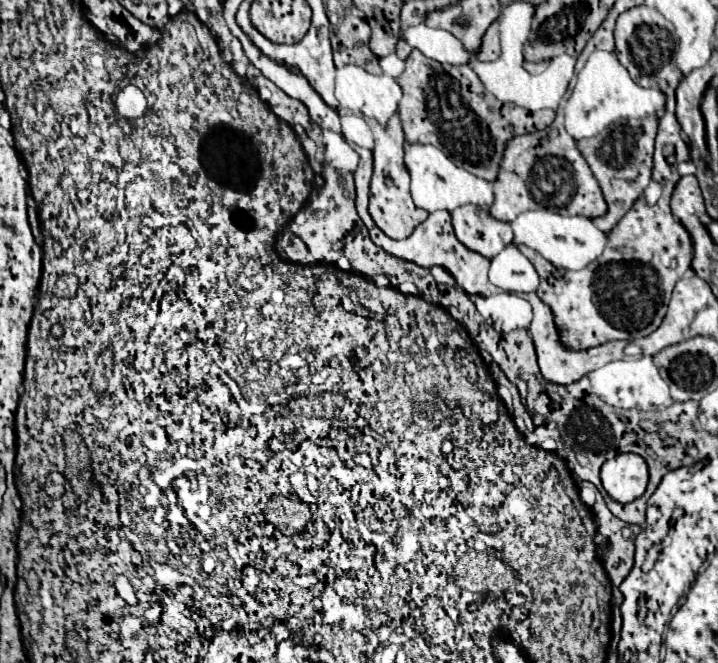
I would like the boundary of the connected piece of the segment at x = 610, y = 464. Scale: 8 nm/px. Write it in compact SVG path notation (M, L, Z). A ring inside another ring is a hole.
M620 453L602 465L600 479L614 501L630 503L646 491L648 467L640 455Z

